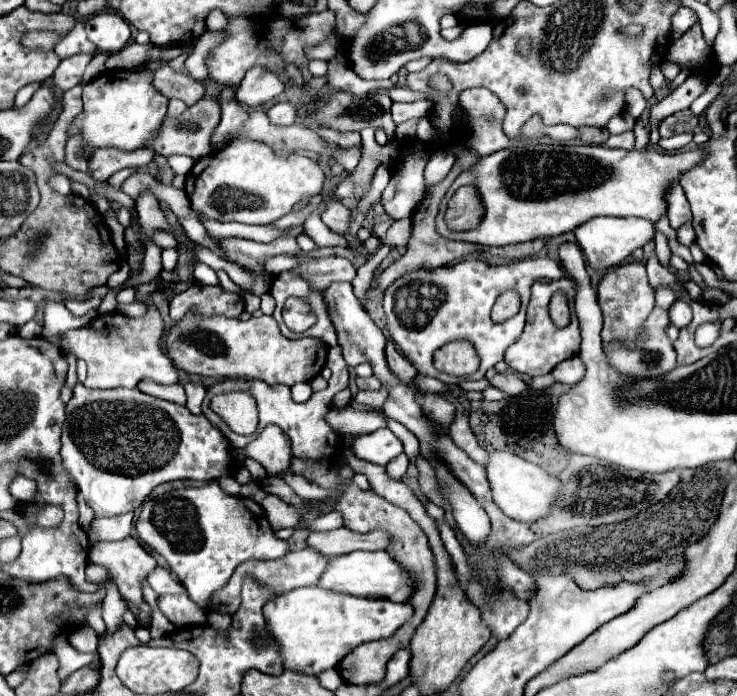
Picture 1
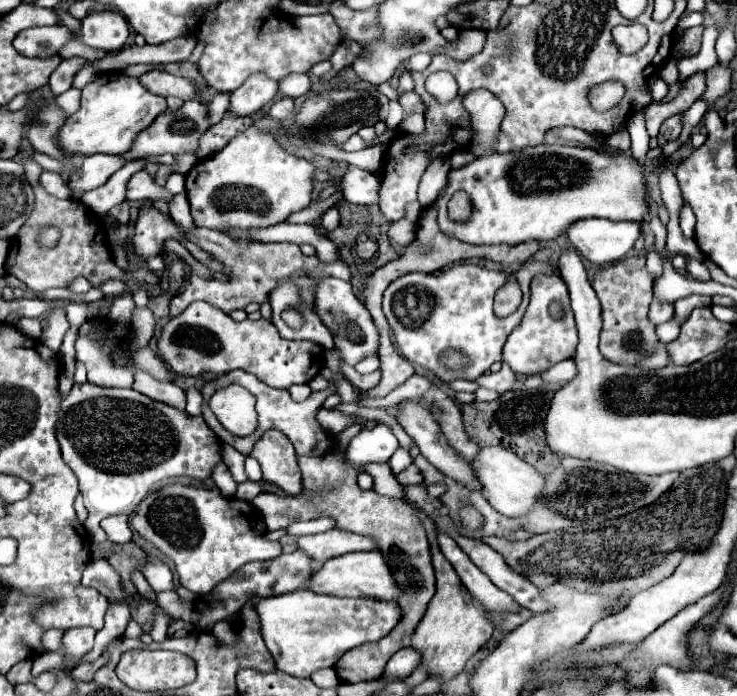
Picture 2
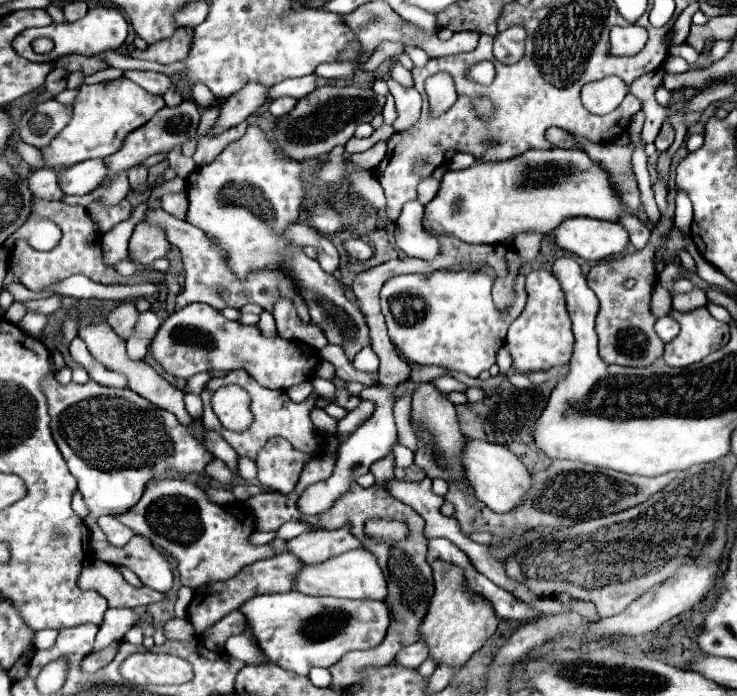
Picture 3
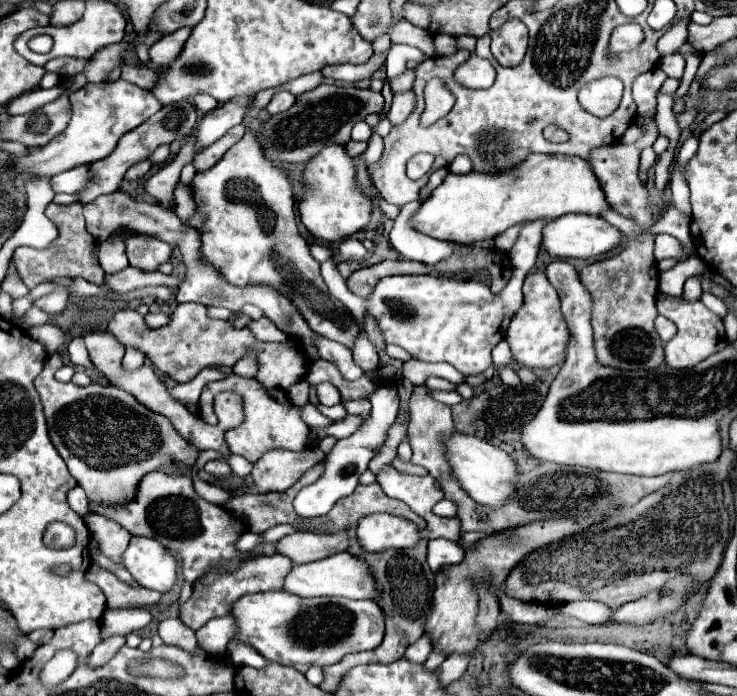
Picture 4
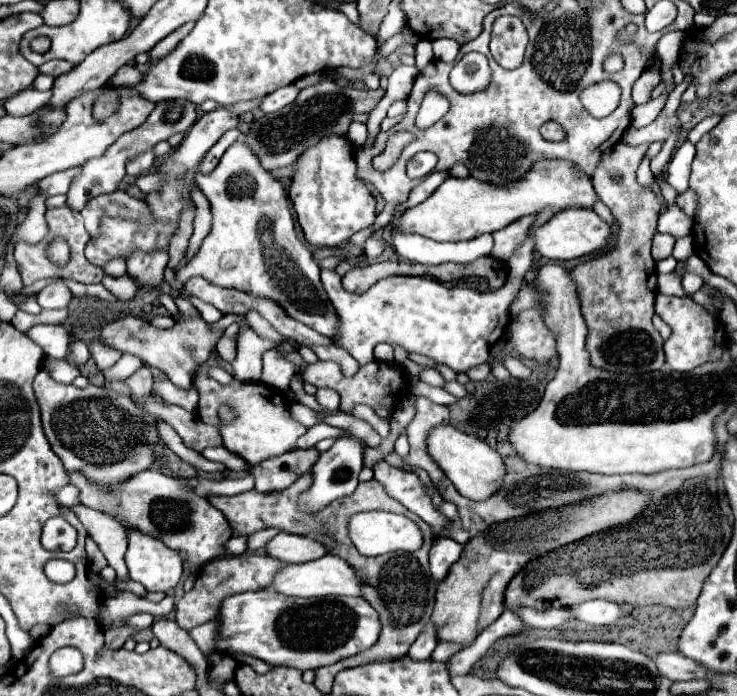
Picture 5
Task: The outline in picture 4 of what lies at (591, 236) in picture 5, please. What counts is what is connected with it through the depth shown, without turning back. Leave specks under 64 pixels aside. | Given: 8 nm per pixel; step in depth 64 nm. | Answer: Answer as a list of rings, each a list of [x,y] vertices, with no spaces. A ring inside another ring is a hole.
[[[560,216],[560,220],[554,220],[552,224],[544,226],[544,246],[546,250],[556,258],[596,258],[600,254],[606,254],[620,246],[622,234],[618,228],[608,224],[606,220],[598,216]]]

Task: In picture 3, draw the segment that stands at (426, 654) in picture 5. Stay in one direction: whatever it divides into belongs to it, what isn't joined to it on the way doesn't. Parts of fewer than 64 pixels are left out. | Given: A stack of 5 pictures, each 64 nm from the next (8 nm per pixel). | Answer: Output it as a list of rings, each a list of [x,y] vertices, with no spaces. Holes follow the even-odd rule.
[[[418,640],[418,642],[402,648],[402,650],[396,654],[396,658],[394,658],[392,664],[404,666],[404,668],[418,668],[426,658],[428,658],[426,644],[424,644],[422,640]]]

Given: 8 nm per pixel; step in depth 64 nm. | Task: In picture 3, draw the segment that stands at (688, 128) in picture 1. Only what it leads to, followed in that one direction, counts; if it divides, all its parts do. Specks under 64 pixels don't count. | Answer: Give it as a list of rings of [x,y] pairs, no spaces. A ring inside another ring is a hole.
[[[664,122],[654,144],[656,144],[658,152],[664,152],[664,150],[668,150],[668,146],[670,146],[672,142],[674,142],[674,126],[672,126],[670,122]]]

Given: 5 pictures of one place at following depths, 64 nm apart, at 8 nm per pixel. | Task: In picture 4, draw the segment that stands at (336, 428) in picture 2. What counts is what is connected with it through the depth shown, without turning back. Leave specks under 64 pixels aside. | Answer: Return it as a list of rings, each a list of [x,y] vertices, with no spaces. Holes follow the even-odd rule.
[[[306,404],[304,406],[304,422],[310,426],[310,428],[322,428],[322,426],[330,426],[332,420],[326,418],[324,414],[318,412],[318,408],[314,408],[312,404]]]

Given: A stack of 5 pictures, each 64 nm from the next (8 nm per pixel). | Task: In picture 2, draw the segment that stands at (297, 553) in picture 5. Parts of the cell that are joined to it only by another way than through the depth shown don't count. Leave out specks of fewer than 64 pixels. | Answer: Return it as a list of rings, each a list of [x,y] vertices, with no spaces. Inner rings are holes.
[[[328,530],[324,534],[312,534],[312,536],[302,536],[298,540],[298,548],[308,552],[316,562],[326,562],[330,558],[356,552],[356,550],[376,550],[378,542],[372,536],[360,536],[348,530]]]

